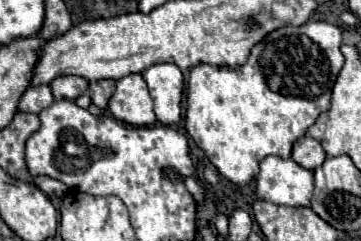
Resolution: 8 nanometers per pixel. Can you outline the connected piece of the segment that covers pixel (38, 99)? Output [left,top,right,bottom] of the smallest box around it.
[19,84,53,114]

